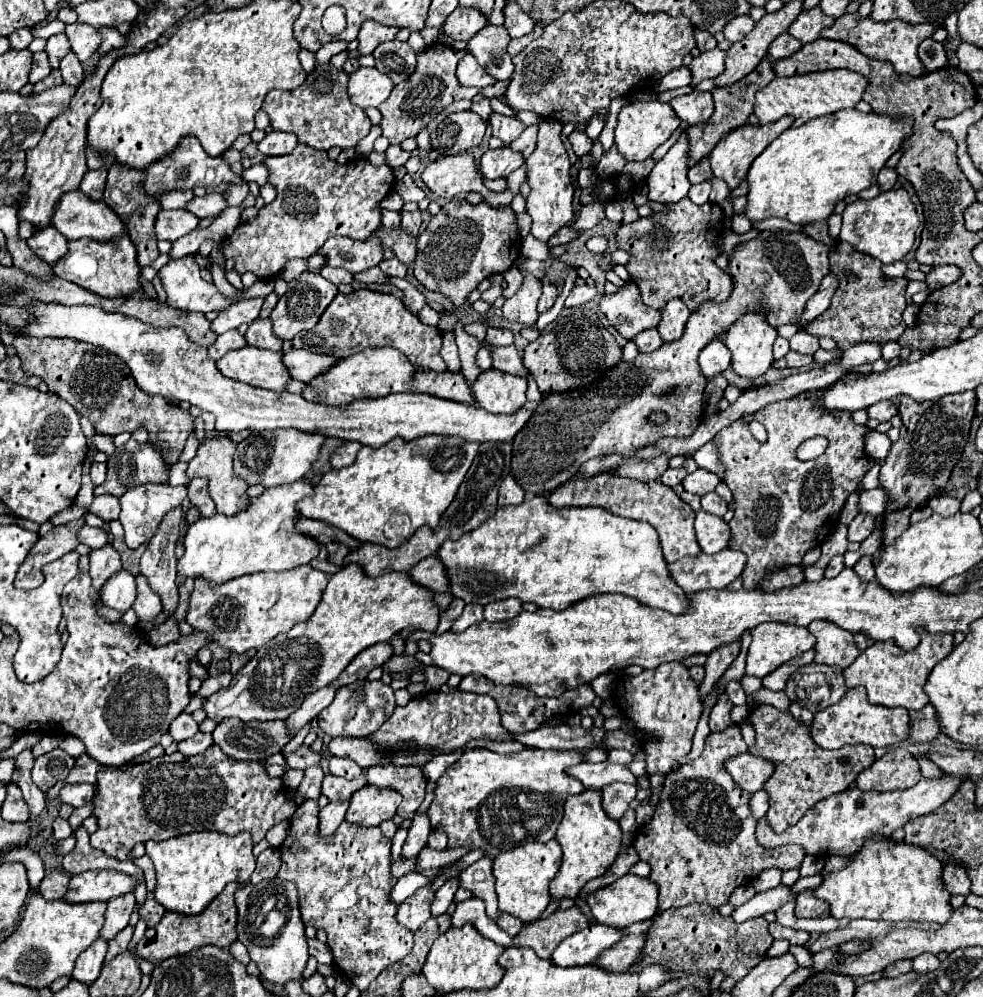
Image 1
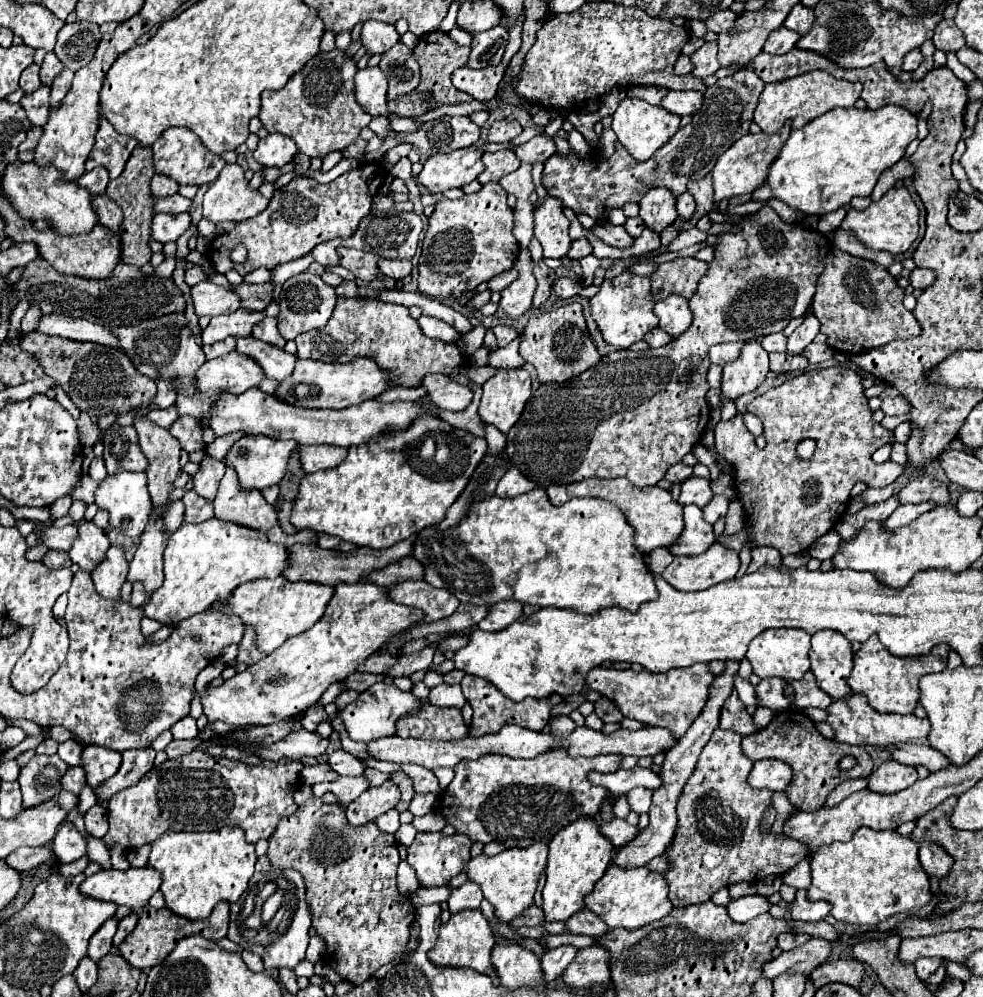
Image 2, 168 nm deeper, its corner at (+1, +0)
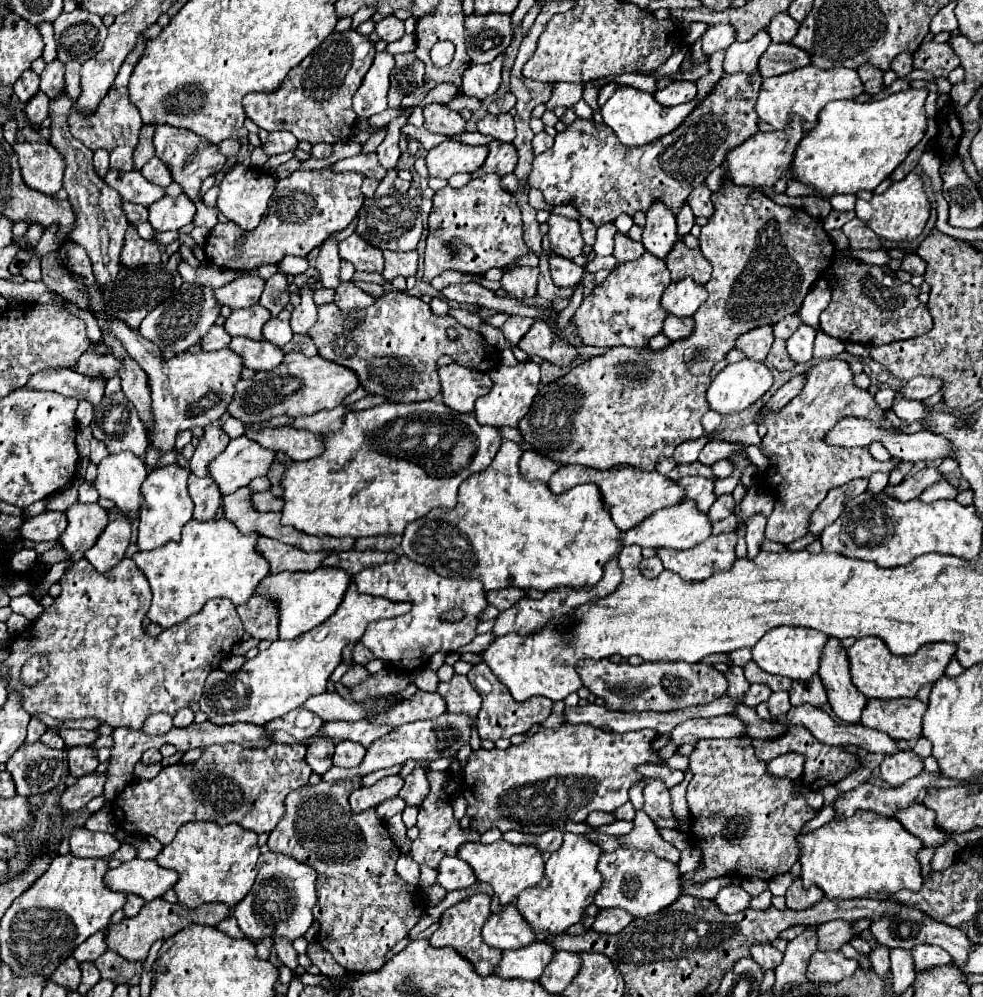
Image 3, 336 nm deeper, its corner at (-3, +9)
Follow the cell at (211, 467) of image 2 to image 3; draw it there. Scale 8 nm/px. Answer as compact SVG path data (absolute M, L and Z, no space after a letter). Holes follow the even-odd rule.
M222 418L218 422L212 422L210 426L204 426L202 440L196 446L194 456L190 458L190 472L196 476L208 476L208 464L228 446L228 442L230 438L222 430Z

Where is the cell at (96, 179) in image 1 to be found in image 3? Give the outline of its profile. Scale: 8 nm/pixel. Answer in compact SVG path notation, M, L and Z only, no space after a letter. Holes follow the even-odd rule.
M96 150L96 152L94 152L94 170L96 170L98 176L104 176L104 174L110 170L106 150Z

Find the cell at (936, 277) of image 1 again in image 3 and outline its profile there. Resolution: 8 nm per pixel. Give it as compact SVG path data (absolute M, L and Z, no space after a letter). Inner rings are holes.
M906 254L902 258L902 266L900 268L904 272L910 272L912 276L916 276L916 274L924 274L926 272L926 262L918 254Z

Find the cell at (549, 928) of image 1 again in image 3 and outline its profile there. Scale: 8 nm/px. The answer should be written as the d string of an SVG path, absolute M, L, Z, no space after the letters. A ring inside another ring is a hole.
M604 908L604 910L598 912L592 928L596 932L604 932L604 934L618 934L632 920L634 920L634 916L626 910L622 910L622 908Z

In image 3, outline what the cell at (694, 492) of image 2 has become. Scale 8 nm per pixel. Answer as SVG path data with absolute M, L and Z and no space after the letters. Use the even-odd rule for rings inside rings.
M684 476L678 480L678 484L684 488L686 492L686 500L694 500L700 512L708 512L712 502L716 500L714 496L714 480L710 478L702 478L702 476Z

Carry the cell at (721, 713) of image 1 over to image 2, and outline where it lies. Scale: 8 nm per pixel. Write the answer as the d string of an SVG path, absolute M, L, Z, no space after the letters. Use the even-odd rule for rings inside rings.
M736 691L726 699L726 703L720 711L720 725L718 727L726 729L726 731L734 731L742 737L756 731L754 725L752 725L752 717L748 715L746 707L740 703Z

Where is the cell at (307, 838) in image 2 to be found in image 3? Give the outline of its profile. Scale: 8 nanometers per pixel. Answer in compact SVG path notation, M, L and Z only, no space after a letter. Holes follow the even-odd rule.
M352 778L350 782L320 782L316 786L306 784L286 796L286 812L278 826L270 832L268 848L272 852L288 854L298 862L312 866L318 872L316 888L318 902L312 910L314 920L320 924L318 942L328 950L334 960L348 972L372 972L384 966L386 954L418 924L424 906L416 902L414 892L418 886L406 884L394 870L394 864L400 856L398 846L392 842L386 824L376 816L374 810L352 812L348 808L348 790L360 786L362 778Z

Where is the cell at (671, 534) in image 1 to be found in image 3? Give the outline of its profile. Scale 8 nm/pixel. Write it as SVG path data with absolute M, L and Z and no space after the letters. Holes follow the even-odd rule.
M560 466L558 472L554 472L552 478L548 480L548 488L554 494L562 494L568 488L572 488L576 484L584 484L584 482L594 482L598 486L598 490L604 498L604 508L610 512L612 522L622 532L634 528L644 518L648 518L652 512L674 506L674 504L682 502L682 498L684 498L682 486L678 486L670 478L666 478L658 472L642 472L632 466L614 466L608 470L594 470L588 466Z

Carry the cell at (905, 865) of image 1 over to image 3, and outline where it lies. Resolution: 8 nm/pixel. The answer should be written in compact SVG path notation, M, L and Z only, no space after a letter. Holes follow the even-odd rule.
M858 810L858 814L850 818L832 818L822 828L800 834L798 842L802 864L800 880L806 888L822 888L826 898L884 900L902 888L916 892L922 888L920 862L916 860L922 840L914 838L894 818L882 818L880 814Z

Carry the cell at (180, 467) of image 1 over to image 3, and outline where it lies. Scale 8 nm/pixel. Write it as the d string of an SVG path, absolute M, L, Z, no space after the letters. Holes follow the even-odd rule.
M170 464L164 468L156 468L148 474L142 484L142 506L140 506L140 528L138 528L138 546L140 550L154 550L170 542L172 538L180 538L182 526L192 518L194 502L186 488L188 470L178 464Z

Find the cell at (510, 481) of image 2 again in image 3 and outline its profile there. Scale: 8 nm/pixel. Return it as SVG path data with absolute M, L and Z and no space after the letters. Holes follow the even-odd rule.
M526 450L520 458L520 474L526 480L540 480L548 482L550 476L558 470L558 462L550 462L550 458L542 458L534 454L534 450Z

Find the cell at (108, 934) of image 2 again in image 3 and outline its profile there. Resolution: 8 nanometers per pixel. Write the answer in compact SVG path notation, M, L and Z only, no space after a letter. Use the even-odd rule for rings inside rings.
M98 932L90 940L82 942L82 946L78 946L78 950L74 950L74 958L78 962L94 962L96 958L100 958L106 952L104 936L106 936L104 932Z

